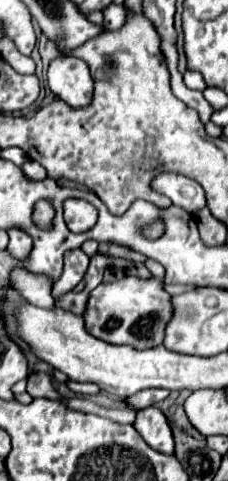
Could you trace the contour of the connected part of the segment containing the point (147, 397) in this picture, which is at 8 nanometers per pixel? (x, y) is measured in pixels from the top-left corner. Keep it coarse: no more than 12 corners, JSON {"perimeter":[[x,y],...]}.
{"perimeter":[[143,390],[129,398],[133,408],[149,406],[165,400],[167,390]]}

